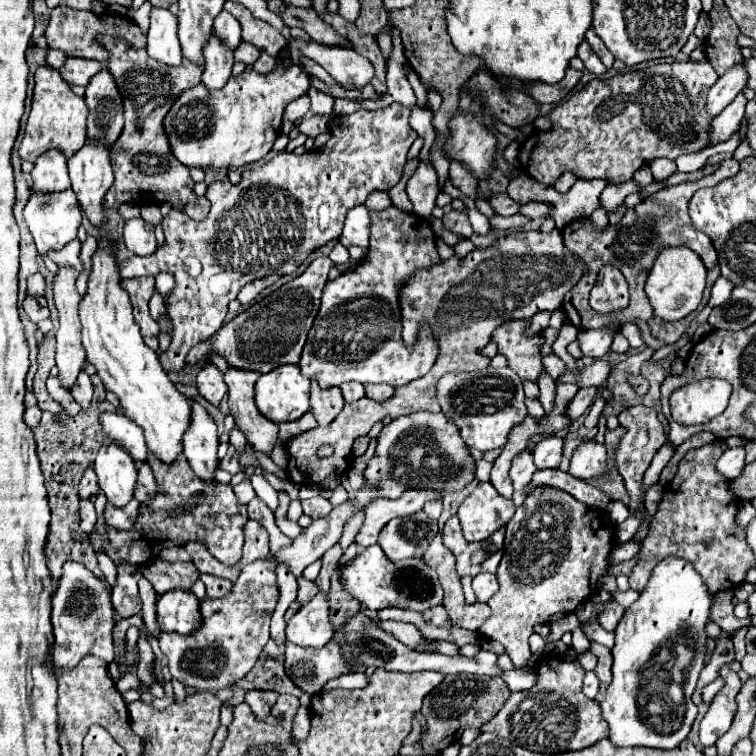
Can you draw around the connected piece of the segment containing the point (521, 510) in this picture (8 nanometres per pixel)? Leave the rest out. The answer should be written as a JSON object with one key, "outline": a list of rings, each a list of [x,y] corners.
{"outline":[[[533,487],[507,523],[505,553],[497,569],[501,587],[489,599],[493,615],[479,627],[479,633],[499,641],[515,669],[525,669],[531,659],[527,639],[535,623],[559,621],[575,613],[597,593],[597,585],[605,575],[623,573],[629,577],[639,563],[639,555],[621,563],[611,561],[615,533],[617,527],[605,511],[589,509],[573,495],[555,487]]]}

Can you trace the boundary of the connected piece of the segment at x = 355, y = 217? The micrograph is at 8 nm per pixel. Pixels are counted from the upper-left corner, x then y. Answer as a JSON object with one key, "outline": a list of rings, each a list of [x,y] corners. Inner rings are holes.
{"outline":[[[357,205],[347,213],[339,243],[345,247],[369,245],[369,251],[359,265],[341,273],[337,279],[327,281],[319,313],[313,321],[299,361],[301,373],[309,379],[317,379],[321,387],[339,387],[345,381],[387,383],[391,387],[399,387],[423,377],[435,363],[437,343],[431,331],[425,331],[417,345],[407,347],[403,343],[399,293],[419,269],[443,263],[435,247],[431,223],[425,217],[405,213],[393,205],[371,213],[365,205]]]}

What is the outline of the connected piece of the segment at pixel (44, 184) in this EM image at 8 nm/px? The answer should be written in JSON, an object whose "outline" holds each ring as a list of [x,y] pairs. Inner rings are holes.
{"outline":[[[61,149],[45,151],[37,161],[33,175],[31,191],[49,193],[49,191],[65,191],[71,187],[69,171],[67,171],[67,157]]]}

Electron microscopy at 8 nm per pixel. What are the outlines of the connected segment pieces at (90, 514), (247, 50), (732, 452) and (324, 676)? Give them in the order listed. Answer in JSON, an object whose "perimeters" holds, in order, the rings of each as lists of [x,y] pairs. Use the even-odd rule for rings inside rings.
{"perimeters":[[[[83,499],[81,501],[81,529],[85,533],[91,533],[95,527],[95,509],[93,509],[93,501],[91,499]]],[[[241,41],[239,47],[235,49],[235,61],[239,61],[239,63],[255,63],[259,59],[259,55],[261,55],[259,49],[247,41]]],[[[733,447],[733,449],[725,449],[723,455],[717,461],[717,471],[725,477],[725,479],[735,479],[737,475],[741,475],[745,467],[745,451],[743,447]]],[[[329,641],[323,649],[307,649],[287,645],[285,671],[305,693],[315,695],[323,683],[349,671],[349,663],[343,659],[341,647]]]]}

